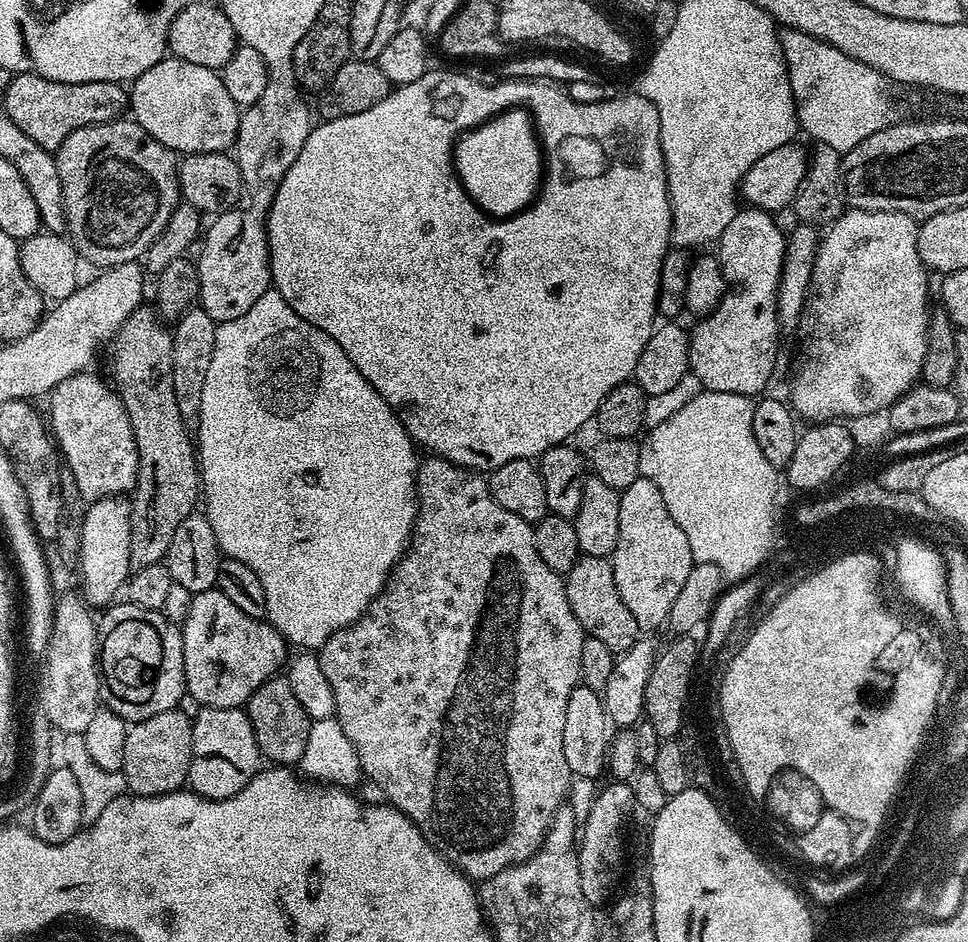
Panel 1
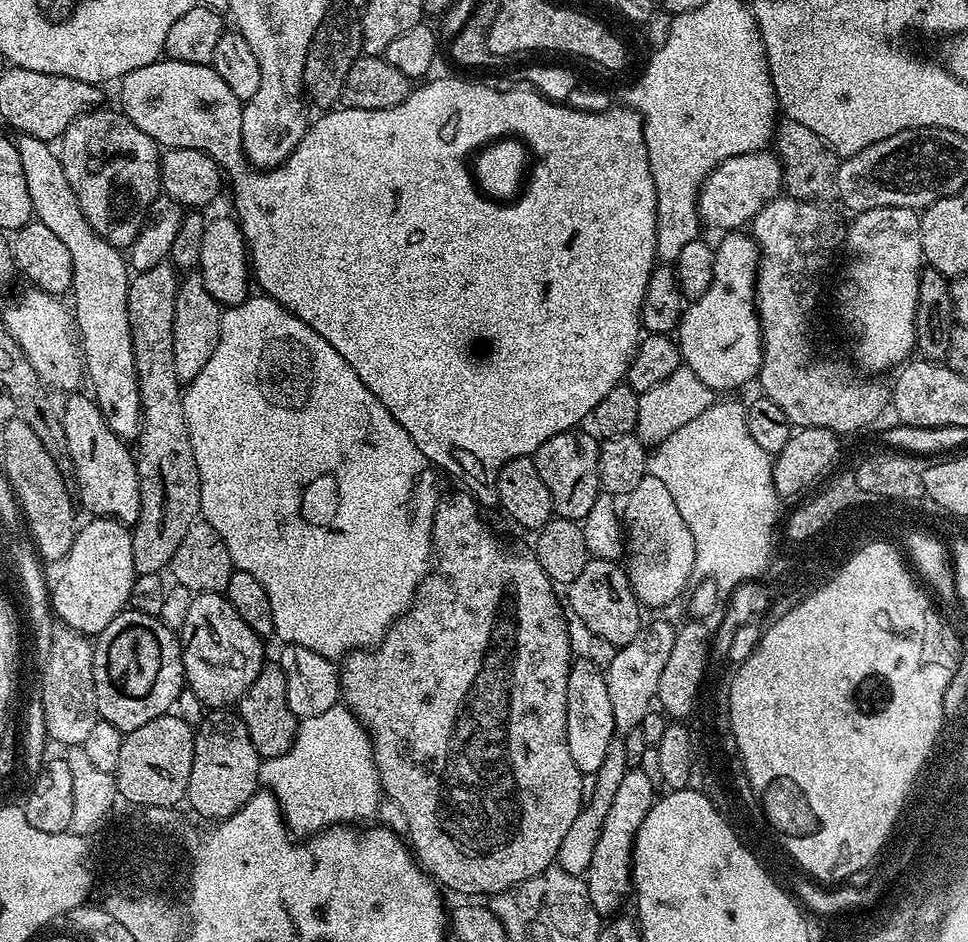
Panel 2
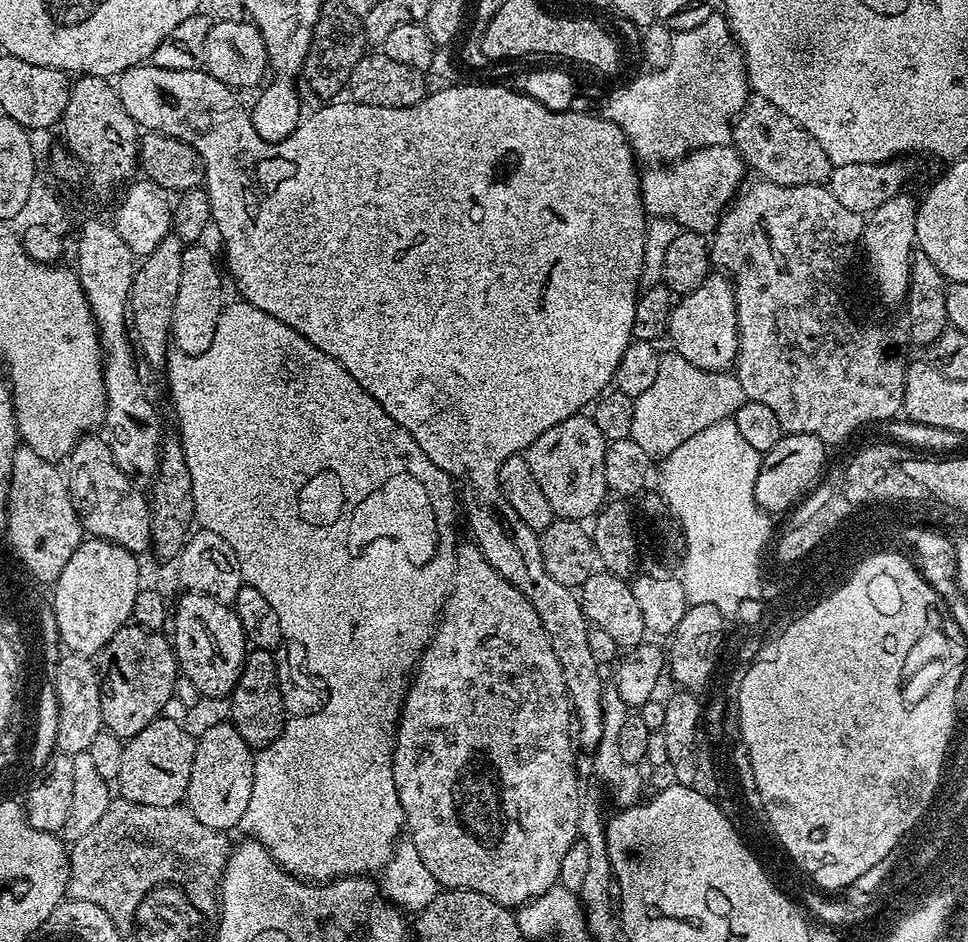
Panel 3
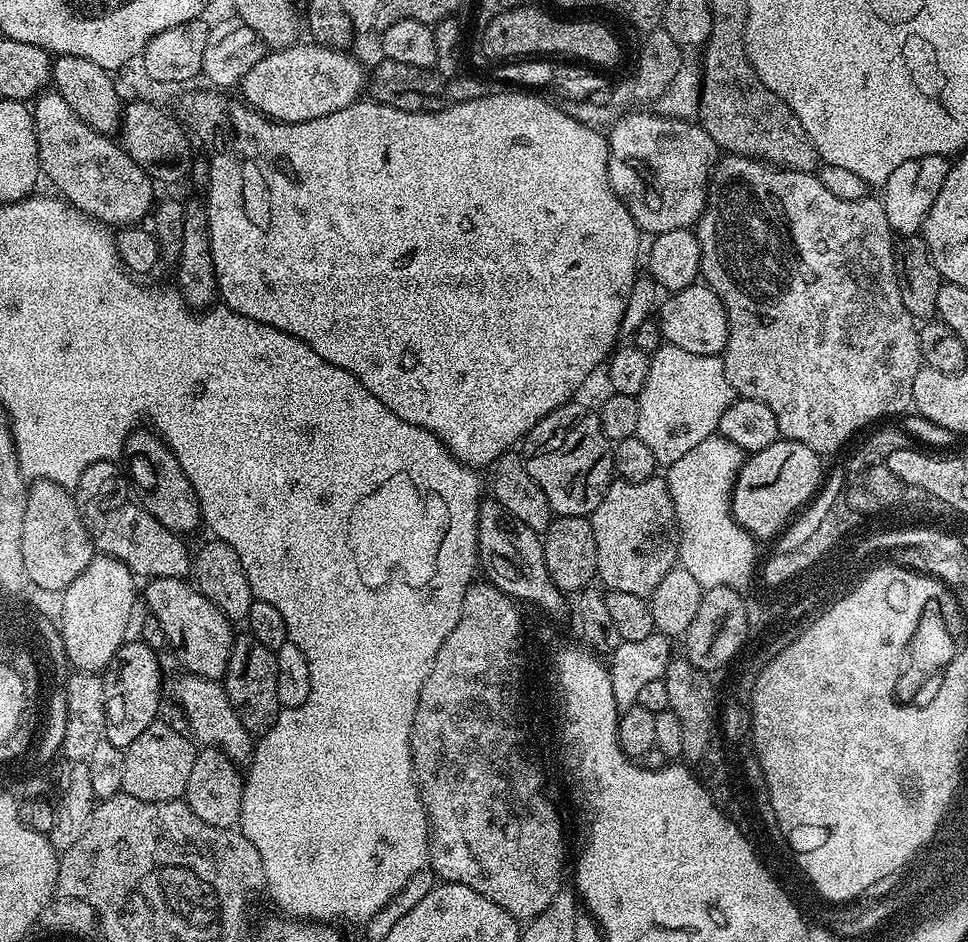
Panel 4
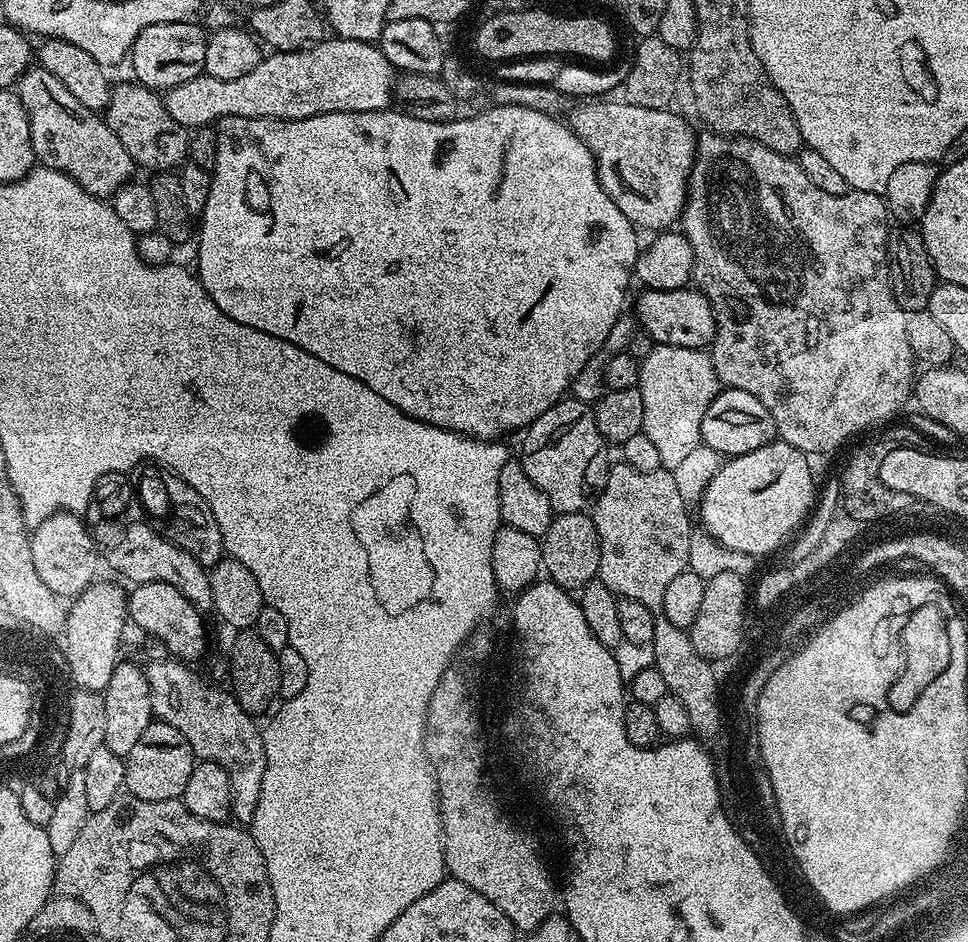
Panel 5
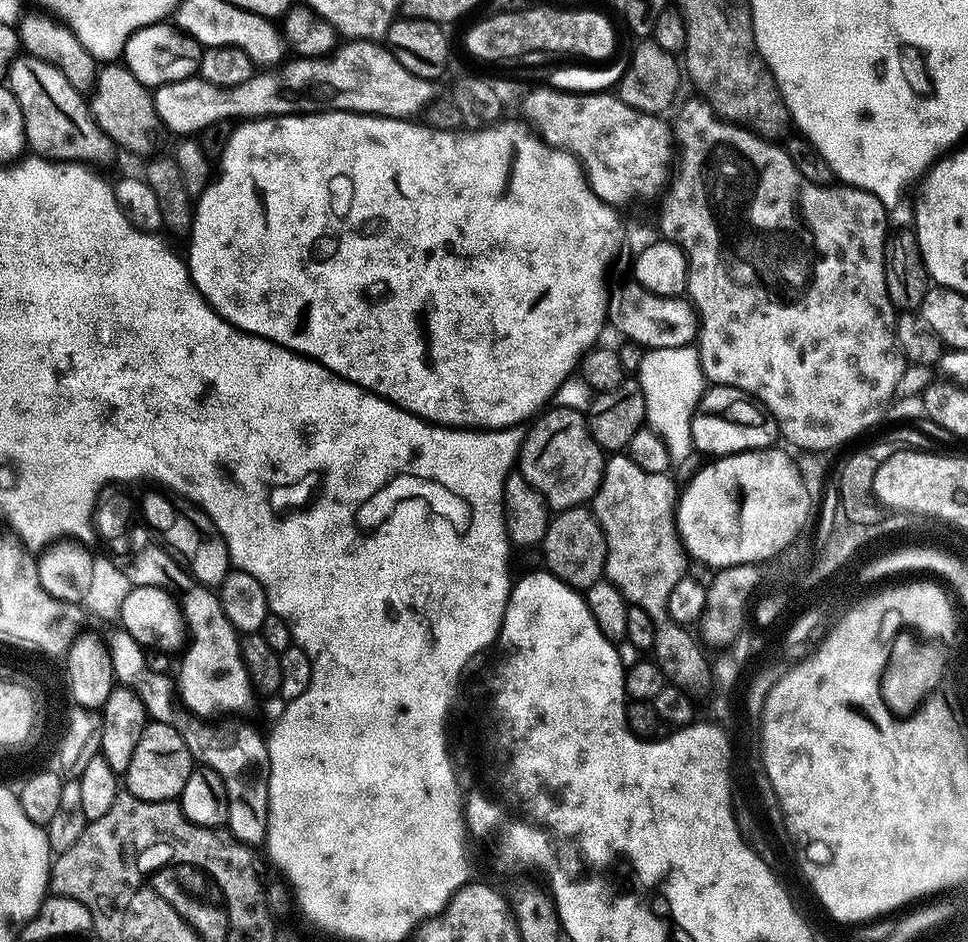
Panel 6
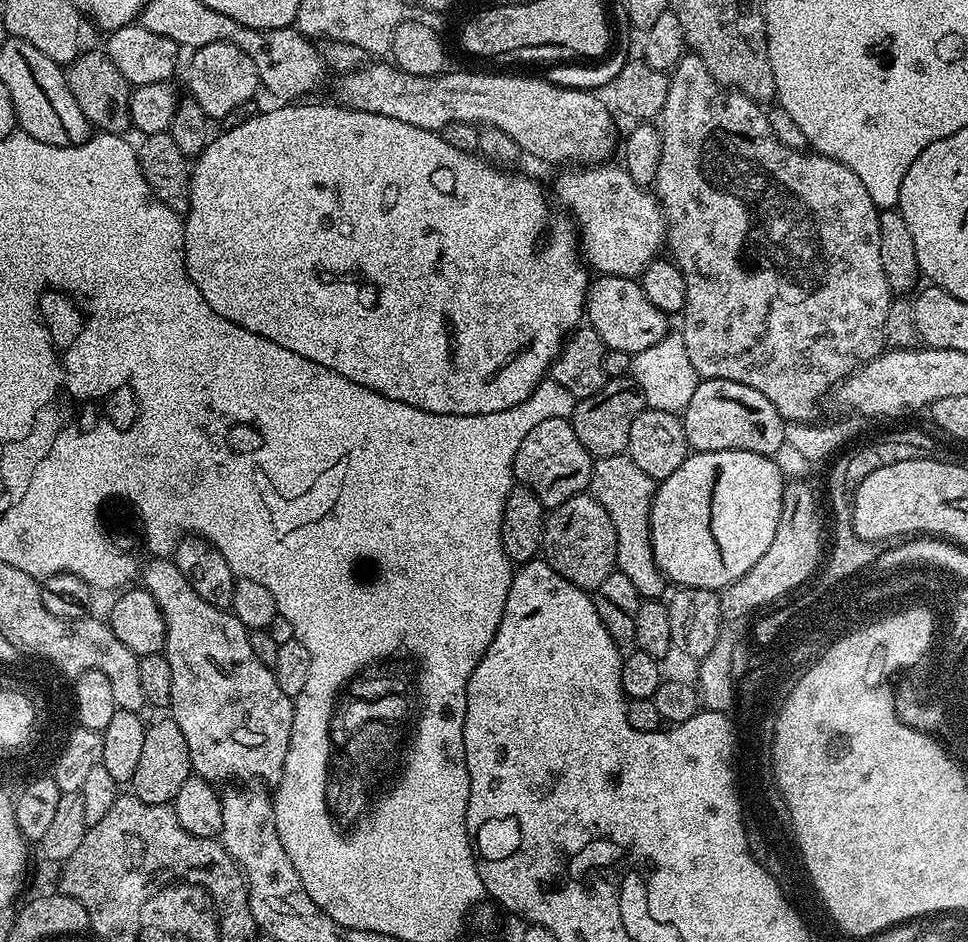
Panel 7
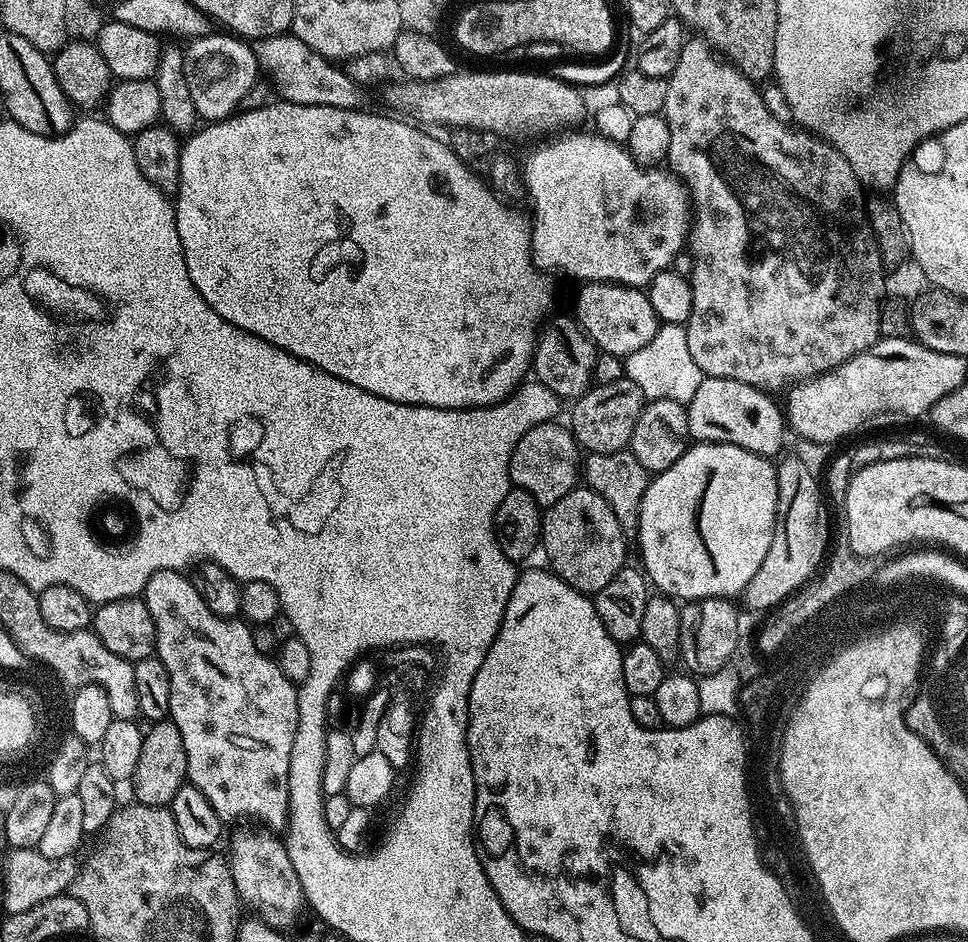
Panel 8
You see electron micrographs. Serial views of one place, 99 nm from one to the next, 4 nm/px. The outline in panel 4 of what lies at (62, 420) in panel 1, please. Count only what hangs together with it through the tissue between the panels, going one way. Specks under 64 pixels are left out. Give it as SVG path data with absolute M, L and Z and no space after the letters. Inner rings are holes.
M110 460L94 462L94 466L90 466L82 474L74 492L76 506L84 518L84 524L88 527L88 536L93 542L95 551L120 560L140 578L187 577L194 560L190 552L188 556L187 546L180 541L183 539L166 526L162 526L162 522L158 522L158 518L151 516L138 502L108 504L105 508L100 508L100 496L120 496L124 492L126 480L121 475L121 465L120 468L118 465L119 463Z

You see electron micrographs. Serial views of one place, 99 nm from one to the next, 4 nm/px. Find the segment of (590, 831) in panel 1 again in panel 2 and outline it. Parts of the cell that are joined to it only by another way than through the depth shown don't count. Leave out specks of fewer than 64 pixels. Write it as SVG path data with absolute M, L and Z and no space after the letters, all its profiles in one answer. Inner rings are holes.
M632 768L628 771L628 775L624 774L621 777L616 798L603 822L592 862L584 878L591 905L602 918L615 915L627 894L629 897L632 888L631 867L634 863L635 838L656 800L656 786L650 782L644 770Z

